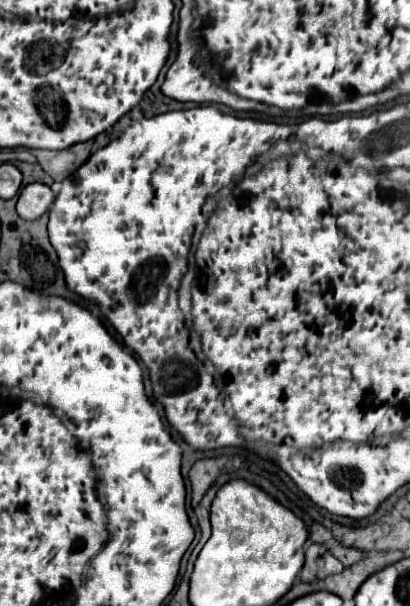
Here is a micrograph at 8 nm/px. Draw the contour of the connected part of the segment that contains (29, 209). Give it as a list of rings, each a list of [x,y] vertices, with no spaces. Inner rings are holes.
[[[41,182],[27,184],[19,194],[17,212],[23,220],[37,220],[45,212],[49,212],[53,200],[55,200],[55,192],[49,186]]]

